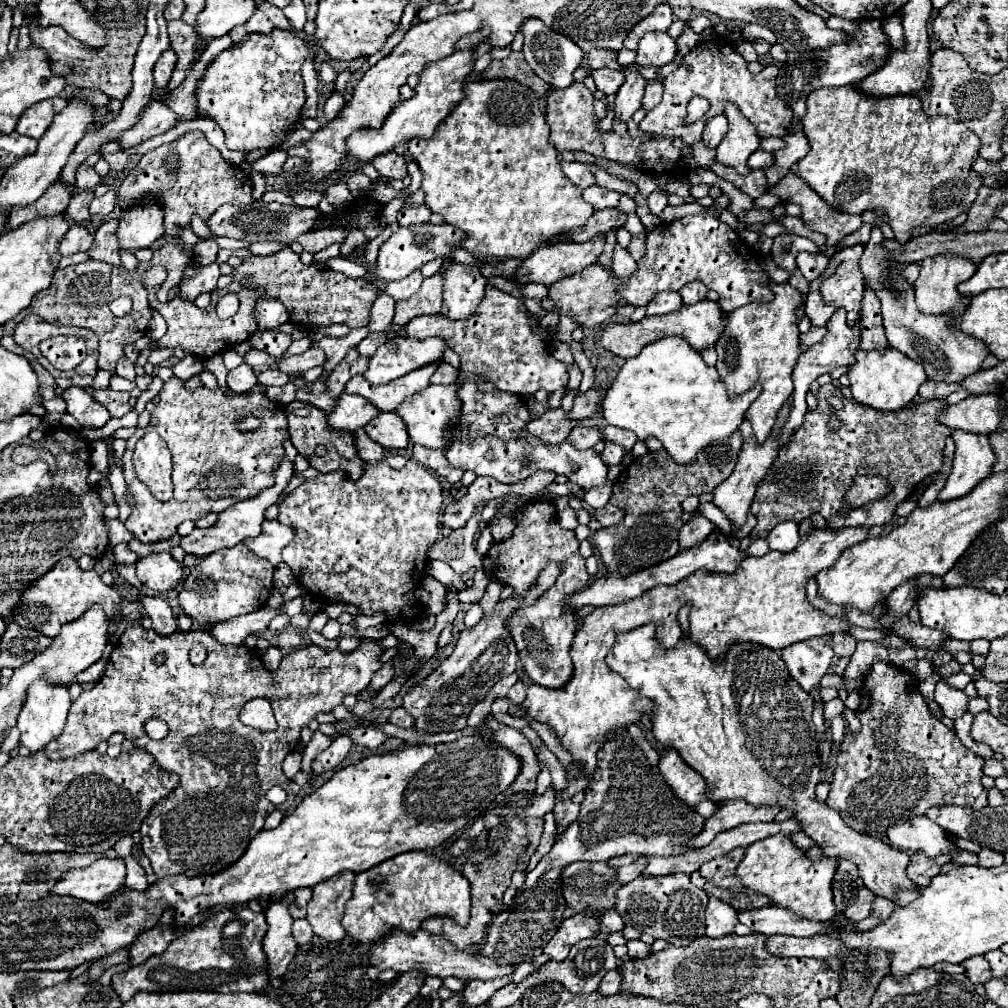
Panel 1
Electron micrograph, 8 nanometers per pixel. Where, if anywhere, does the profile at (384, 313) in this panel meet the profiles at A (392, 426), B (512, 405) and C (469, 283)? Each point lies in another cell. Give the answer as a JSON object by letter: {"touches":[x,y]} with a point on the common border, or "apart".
{"A":"apart","B":"apart","C":"apart"}

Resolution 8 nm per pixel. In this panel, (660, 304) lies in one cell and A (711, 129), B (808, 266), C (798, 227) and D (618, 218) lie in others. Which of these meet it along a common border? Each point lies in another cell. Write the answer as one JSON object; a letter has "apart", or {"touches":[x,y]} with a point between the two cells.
{"A":"apart","B":"apart","C":"apart","D":"apart"}

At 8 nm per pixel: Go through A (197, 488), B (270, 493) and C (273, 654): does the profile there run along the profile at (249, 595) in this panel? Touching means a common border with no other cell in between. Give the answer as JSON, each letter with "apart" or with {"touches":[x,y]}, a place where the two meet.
{"A":"apart","B":{"touches":[220,549]},"C":"apart"}

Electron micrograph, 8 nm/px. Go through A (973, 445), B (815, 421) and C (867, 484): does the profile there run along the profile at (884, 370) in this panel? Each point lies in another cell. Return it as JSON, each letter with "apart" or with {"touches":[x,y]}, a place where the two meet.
{"A":"apart","B":{"touches":[888,410]},"C":"apart"}

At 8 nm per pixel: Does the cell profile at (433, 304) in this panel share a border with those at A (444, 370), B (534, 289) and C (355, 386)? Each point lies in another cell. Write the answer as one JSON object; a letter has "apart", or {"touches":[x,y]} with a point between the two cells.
{"A":"apart","B":"apart","C":"apart"}

